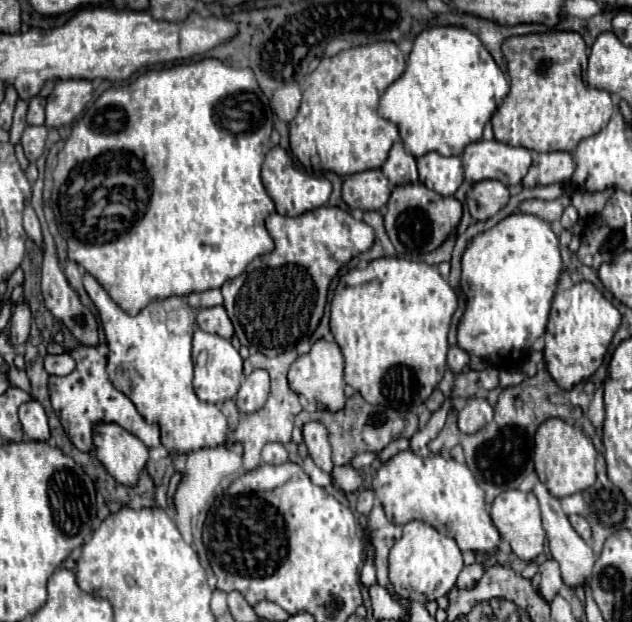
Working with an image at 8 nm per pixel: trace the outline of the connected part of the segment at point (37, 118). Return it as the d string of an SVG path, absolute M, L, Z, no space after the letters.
M32 97L30 99L28 115L26 115L28 125L44 125L44 107L46 107L44 97Z

